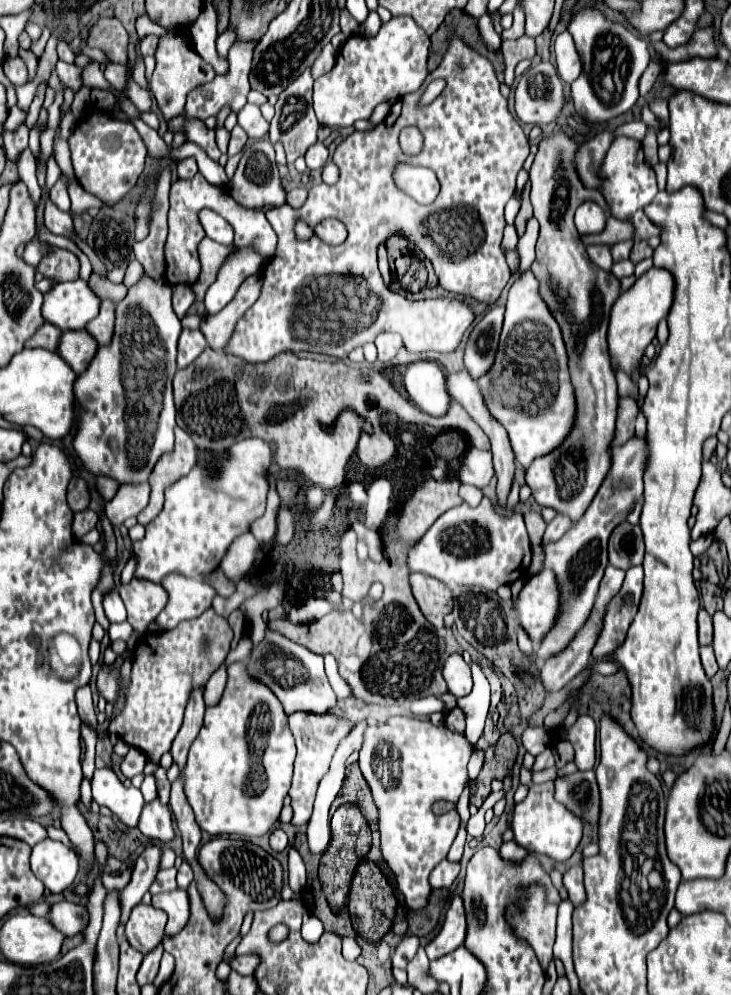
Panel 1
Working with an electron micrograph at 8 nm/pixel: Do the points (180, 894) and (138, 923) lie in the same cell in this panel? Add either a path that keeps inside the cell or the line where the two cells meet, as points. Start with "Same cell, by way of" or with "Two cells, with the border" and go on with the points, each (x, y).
Two cells, with the border (152, 904), (154, 907), (164, 910), (165, 914), (167, 914), (165, 934)

